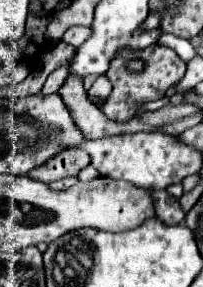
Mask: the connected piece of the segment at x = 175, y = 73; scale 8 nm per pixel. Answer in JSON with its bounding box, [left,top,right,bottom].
[101,46,185,122]

